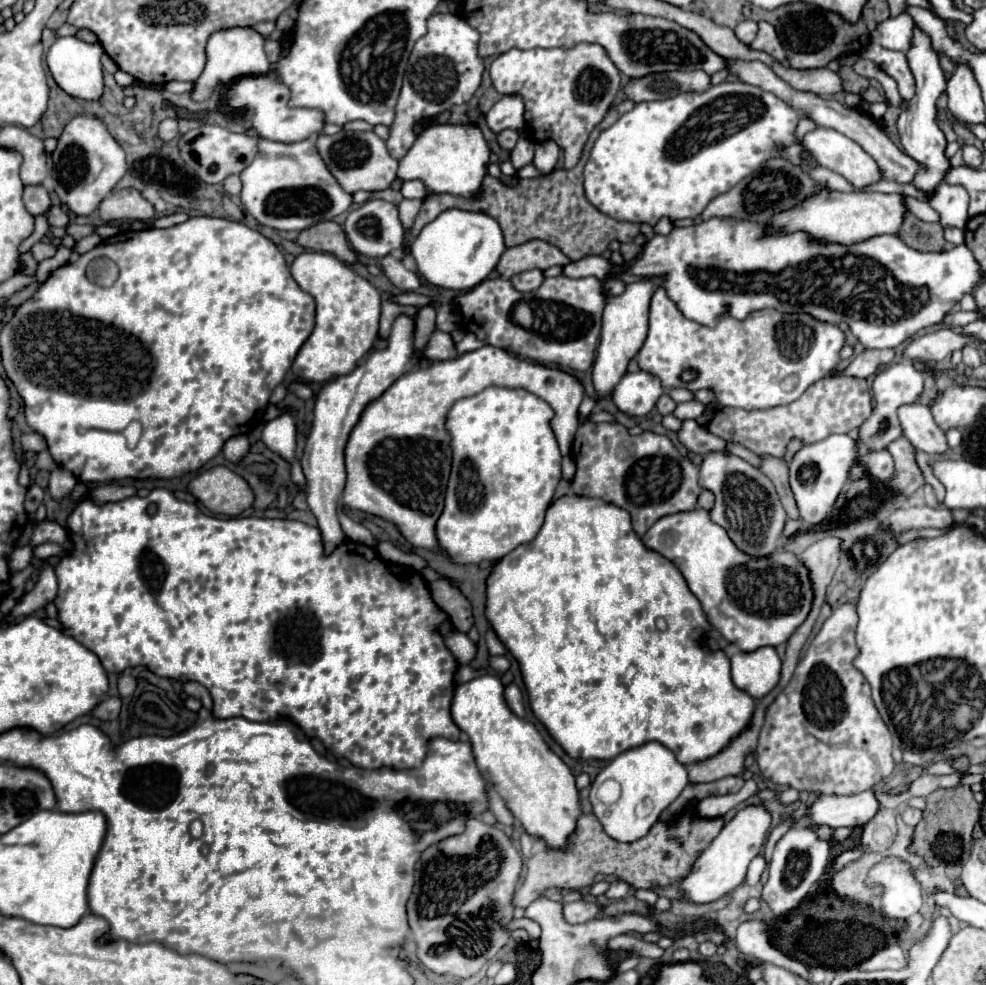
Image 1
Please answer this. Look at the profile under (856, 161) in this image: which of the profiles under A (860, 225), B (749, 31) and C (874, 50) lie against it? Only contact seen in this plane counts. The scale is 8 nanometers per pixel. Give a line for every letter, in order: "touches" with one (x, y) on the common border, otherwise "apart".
A: touches (861, 190)
B: apart
C: apart

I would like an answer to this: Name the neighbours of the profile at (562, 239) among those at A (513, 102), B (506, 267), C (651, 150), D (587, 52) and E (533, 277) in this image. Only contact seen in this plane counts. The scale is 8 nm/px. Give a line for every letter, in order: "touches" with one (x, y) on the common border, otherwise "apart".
A: apart
B: touches (547, 243)
C: touches (583, 176)
D: touches (589, 136)
E: apart

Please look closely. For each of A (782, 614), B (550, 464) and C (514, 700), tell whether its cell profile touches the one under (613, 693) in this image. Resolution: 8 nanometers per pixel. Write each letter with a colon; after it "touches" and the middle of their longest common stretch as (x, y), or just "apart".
A: touches (682, 576)
B: touches (532, 539)
C: touches (525, 698)

